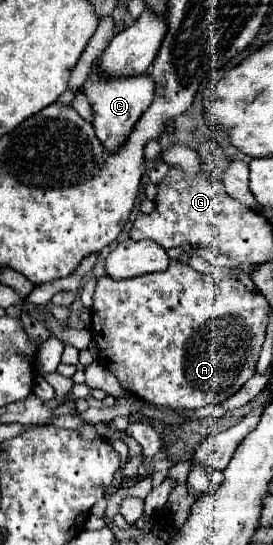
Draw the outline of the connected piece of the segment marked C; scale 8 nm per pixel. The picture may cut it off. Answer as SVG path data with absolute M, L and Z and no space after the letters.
M96 62L90 66L90 74L88 74L86 82L82 84L80 92L86 94L92 110L94 110L96 136L100 138L100 142L108 150L114 152L116 148L120 148L120 144L124 144L124 140L132 132L132 128L138 122L138 118L142 116L142 112L152 104L152 98L154 98L154 92L156 92L156 84L150 78L150 74L108 78L108 76L98 74L94 68L96 68Z

